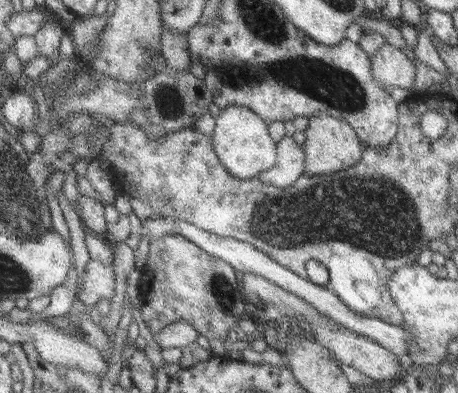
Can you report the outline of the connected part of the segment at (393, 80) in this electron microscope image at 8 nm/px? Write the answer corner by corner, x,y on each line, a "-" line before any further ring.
385,43
368,60
371,78
389,88
409,88
415,79
415,68
404,50

